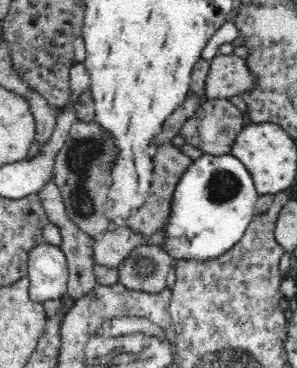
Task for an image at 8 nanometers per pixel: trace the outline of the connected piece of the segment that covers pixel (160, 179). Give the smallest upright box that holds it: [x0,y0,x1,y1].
[123,142,192,238]

